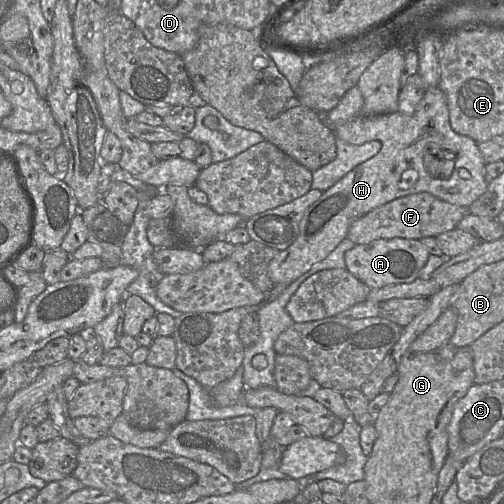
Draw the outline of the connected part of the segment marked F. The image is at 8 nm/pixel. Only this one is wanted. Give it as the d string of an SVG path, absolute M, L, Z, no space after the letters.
M428 192L410 194L387 202L355 220L349 227L347 238L359 245L370 243L376 239L420 240L425 237L436 237L454 229L469 213L468 208L451 204Z

